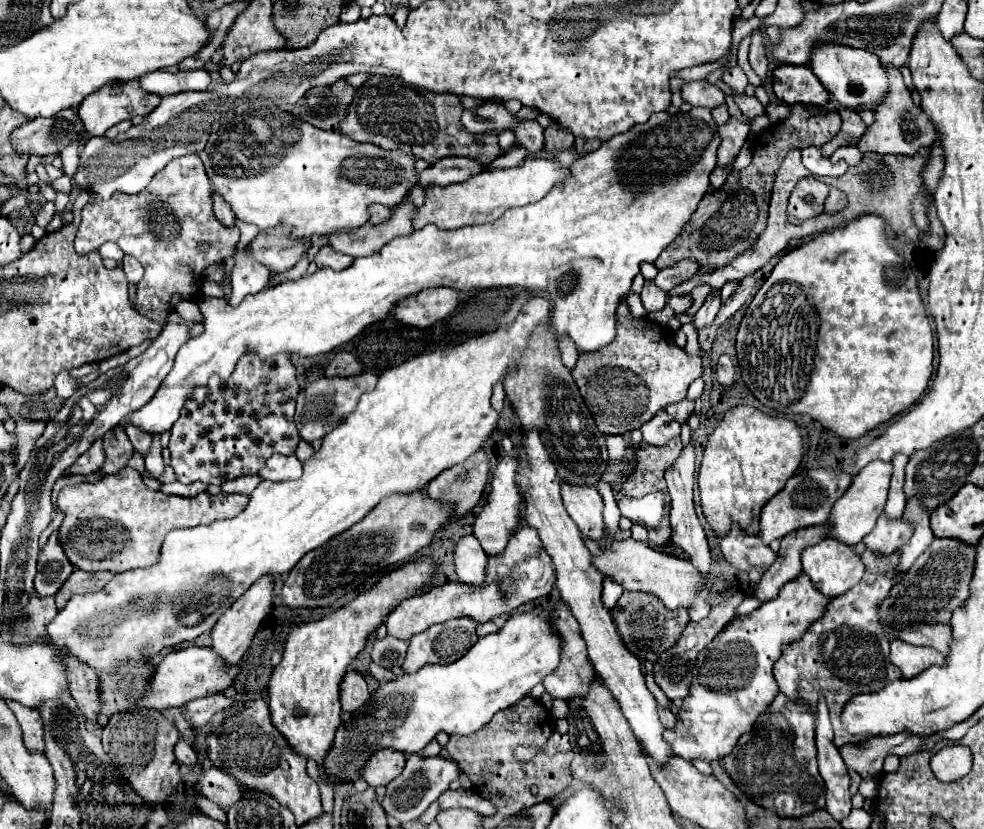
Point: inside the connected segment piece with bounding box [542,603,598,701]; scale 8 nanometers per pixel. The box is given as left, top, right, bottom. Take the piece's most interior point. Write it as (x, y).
(574, 674)

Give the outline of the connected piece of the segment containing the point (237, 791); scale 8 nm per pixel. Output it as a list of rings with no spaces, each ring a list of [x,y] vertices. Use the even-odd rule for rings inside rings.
[[[202,767],[198,783],[194,785],[198,791],[202,791],[202,795],[210,801],[214,801],[216,805],[220,805],[222,809],[228,809],[230,805],[234,805],[244,793],[252,791],[242,787],[234,777],[230,777],[228,773],[216,769],[216,767]]]

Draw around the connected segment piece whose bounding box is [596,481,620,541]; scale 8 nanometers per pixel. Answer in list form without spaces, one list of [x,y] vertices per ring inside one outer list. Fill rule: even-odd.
[[[598,481],[598,491],[600,491],[600,495],[602,495],[602,499],[604,499],[604,523],[606,523],[606,537],[610,539],[610,541],[614,541],[614,533],[618,533],[620,529],[618,529],[618,521],[620,521],[620,509],[618,509],[618,505],[616,505],[616,499],[614,499],[614,493],[612,493],[612,489],[610,489],[610,485],[608,483],[604,483],[604,481]]]

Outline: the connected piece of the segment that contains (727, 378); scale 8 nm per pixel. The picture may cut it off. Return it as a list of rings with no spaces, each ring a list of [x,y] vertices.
[[[720,355],[718,365],[716,365],[716,375],[718,375],[718,381],[722,385],[732,385],[734,383],[734,365],[732,365],[728,355]]]

